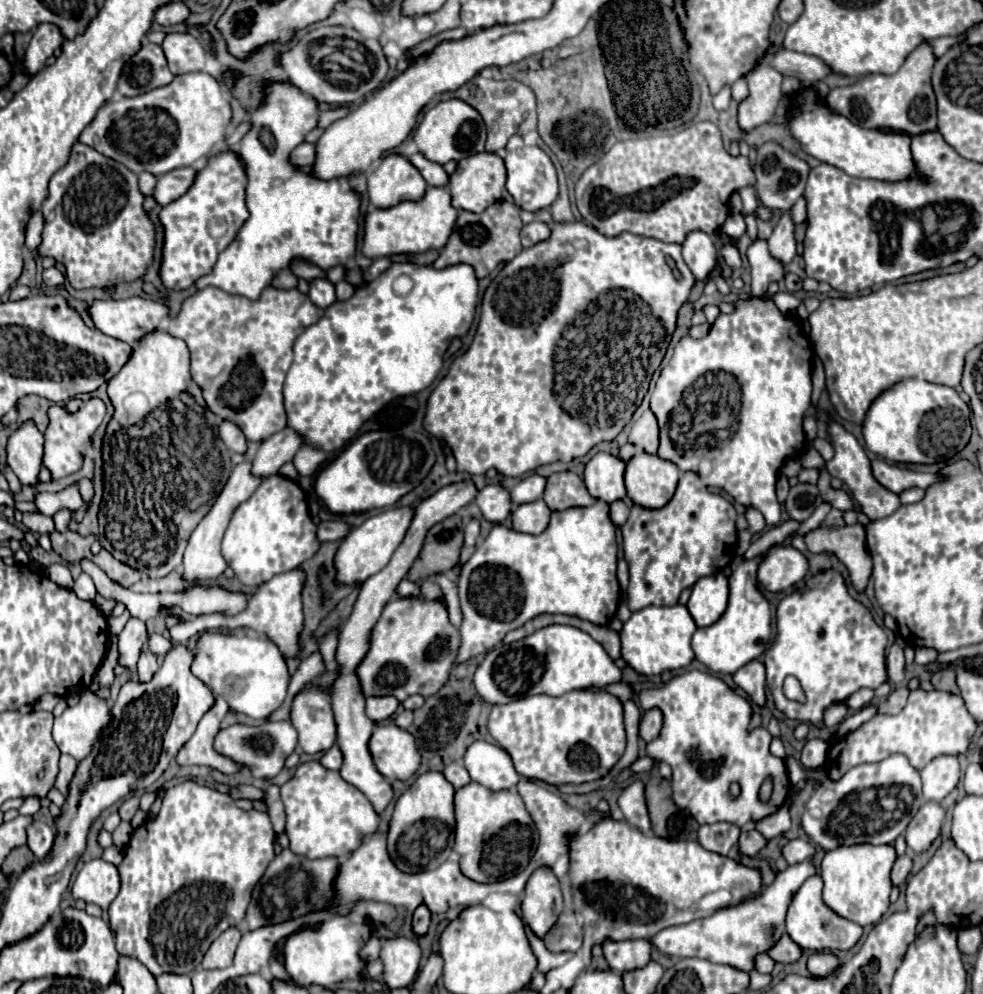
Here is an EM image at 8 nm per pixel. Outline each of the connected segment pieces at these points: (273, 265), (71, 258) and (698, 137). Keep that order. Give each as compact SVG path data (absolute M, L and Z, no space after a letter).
M274 83L274 85L270 85L270 87L266 89L266 103L264 103L258 111L252 113L252 129L244 135L244 139L240 141L240 149L238 149L238 151L240 151L240 157L242 157L244 163L246 163L246 173L248 173L246 205L248 205L250 217L248 217L248 219L244 221L244 225L238 229L238 233L236 233L236 237L232 239L232 243L218 255L218 263L214 265L212 273L210 273L210 275L204 275L204 277L200 277L200 279L196 281L196 287L198 287L198 289L204 289L204 287L208 287L208 285L214 285L214 287L220 287L222 291L226 291L226 293L230 293L230 295L242 295L242 297L248 297L248 299L258 299L260 293L270 285L272 277L276 277L276 273L278 273L280 269L288 269L288 267L292 265L292 261L296 261L296 259L308 261L308 263L312 263L312 265L318 265L320 269L328 271L328 269L332 269L332 267L336 267L336 265L346 265L346 263L354 257L354 253L356 253L356 241L358 241L360 195L358 195L354 189L344 189L344 187L340 185L338 179L322 181L322 179L318 179L318 177L314 177L314 175L308 175L308 173L300 171L296 165L290 163L290 153L292 153L292 149L294 149L296 145L304 143L306 133L312 131L312 129L316 127L316 121L318 121L318 101L312 99L312 97L308 97L308 95L304 95L296 85L292 85L292 83Z
M76 143L68 163L54 173L50 179L50 195L42 203L44 215L44 233L40 255L54 257L66 267L68 281L74 289L90 287L108 287L118 281L132 281L146 273L148 263L152 261L154 251L154 225L142 209L144 195L138 189L138 175L132 173L126 165L104 157L96 149Z
M702 121L692 123L672 135L614 143L612 149L604 153L604 157L600 157L596 165L588 167L584 175L576 181L574 195L584 221L608 237L616 237L622 231L630 231L636 235L654 237L664 243L682 245L686 235L692 231L716 235L730 215L730 195L734 193L734 189L740 189L748 183L756 183L748 157L732 157L724 149L720 129L710 121Z

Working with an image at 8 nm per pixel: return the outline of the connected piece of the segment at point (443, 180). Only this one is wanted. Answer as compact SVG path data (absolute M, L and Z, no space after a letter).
M420 153L414 155L414 157L410 157L410 163L422 173L422 177L426 179L426 183L428 183L430 187L446 187L446 185L448 185L450 177L448 177L448 173L444 171L442 165L428 161L428 159L426 159L424 155L420 155Z

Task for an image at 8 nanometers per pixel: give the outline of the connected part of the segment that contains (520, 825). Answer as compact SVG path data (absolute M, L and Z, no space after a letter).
M472 781L466 787L456 789L454 814L454 851L460 855L460 869L466 877L478 883L494 883L526 869L530 861L530 849L534 845L534 821L528 815L518 791L490 791Z

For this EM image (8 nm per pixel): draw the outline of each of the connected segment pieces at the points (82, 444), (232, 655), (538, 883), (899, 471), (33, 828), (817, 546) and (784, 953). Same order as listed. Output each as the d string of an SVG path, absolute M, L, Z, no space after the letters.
M96 397L82 403L80 411L74 413L74 415L66 413L66 409L60 407L60 405L56 405L56 407L52 407L48 411L50 425L48 425L46 433L44 433L44 467L48 467L52 471L54 481L68 475L68 473L74 473L74 471L78 471L82 467L82 453L84 453L86 445L90 443L92 433L96 431L96 427L102 423L104 413L106 413L106 407Z
M204 633L198 639L194 655L192 673L204 681L214 695L224 697L224 701L228 701L234 711L244 713L252 719L266 719L282 705L290 683L290 673L284 655L268 637L252 633Z
M536 869L528 879L522 897L522 919L530 929L544 937L564 909L562 889L552 869Z
M880 459L872 461L870 467L876 481L892 493L902 493L904 489L910 489L910 487L926 489L928 485L934 485L936 481L944 481L944 477L928 475L928 473L914 473L896 465L888 465L886 461L880 461Z
M34 821L28 827L28 847L32 849L32 853L36 855L36 859L46 859L50 857L50 849L52 849L52 841L54 841L54 831L52 827L48 827L46 823L38 823Z
M862 525L820 527L804 537L812 553L832 551L850 573L850 581L858 593L864 593L872 575L872 559L866 551L866 533Z
M784 935L770 951L768 955L776 961L776 963L796 963L800 957L802 957L802 949L788 937Z

